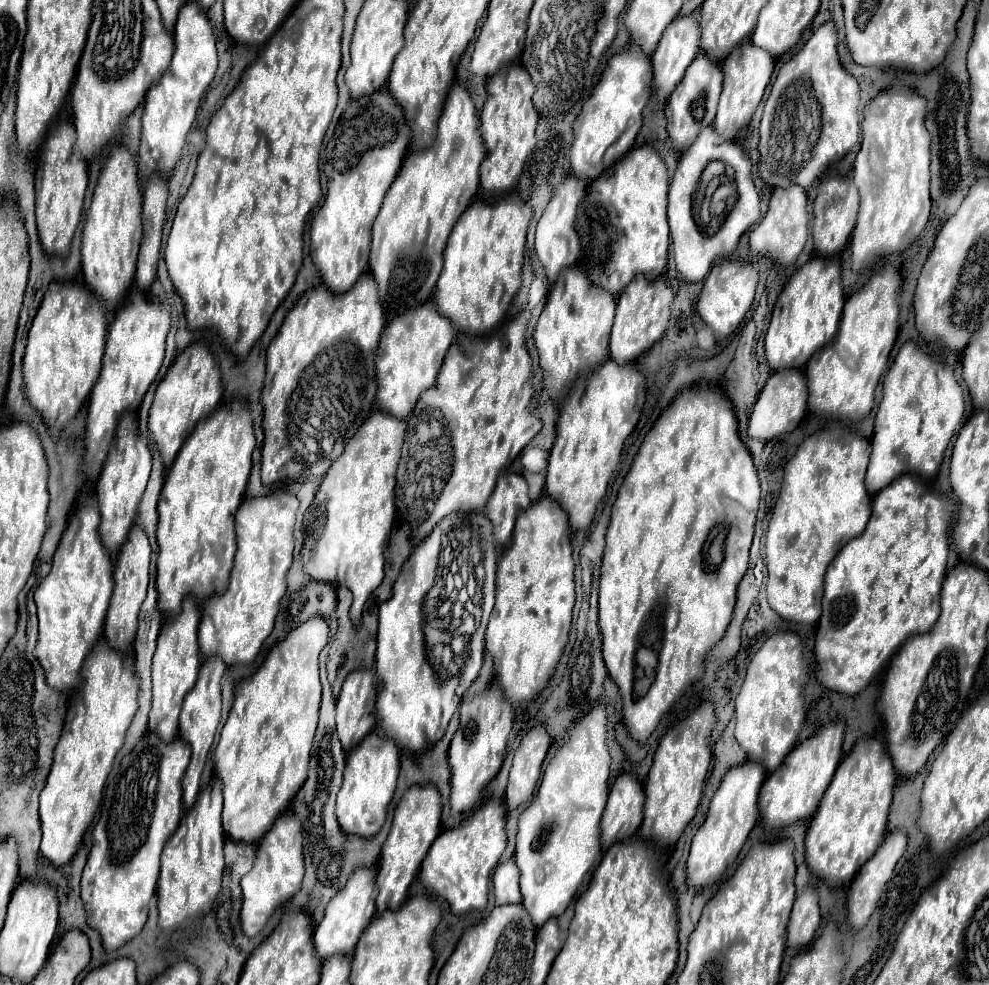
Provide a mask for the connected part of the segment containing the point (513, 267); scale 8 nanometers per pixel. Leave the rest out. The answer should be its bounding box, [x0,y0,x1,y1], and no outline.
[435,196,533,334]

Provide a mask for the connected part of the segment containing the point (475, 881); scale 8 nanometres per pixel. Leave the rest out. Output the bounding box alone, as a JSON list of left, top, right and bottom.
[419,798,507,914]

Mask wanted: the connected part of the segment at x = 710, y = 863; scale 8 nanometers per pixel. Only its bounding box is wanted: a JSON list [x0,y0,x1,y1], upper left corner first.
[687,762,765,888]

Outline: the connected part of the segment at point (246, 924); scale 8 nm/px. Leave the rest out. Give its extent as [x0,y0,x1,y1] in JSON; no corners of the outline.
[241,812,303,936]

